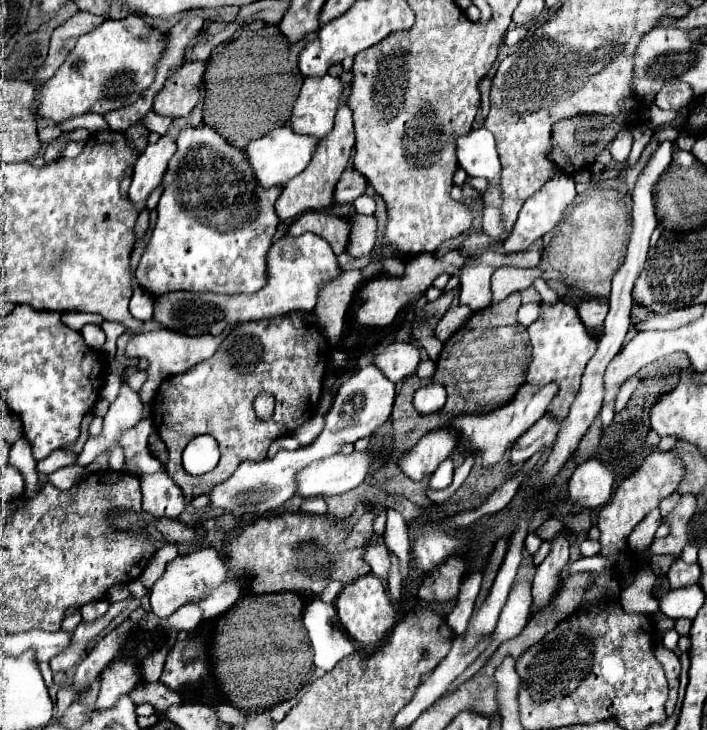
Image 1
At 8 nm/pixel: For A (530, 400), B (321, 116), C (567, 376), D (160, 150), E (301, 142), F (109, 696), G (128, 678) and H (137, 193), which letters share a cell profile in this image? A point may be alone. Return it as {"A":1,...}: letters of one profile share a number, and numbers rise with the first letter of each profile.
{"A":1,"B":2,"C":3,"D":4,"E":5,"F":6,"G":6,"H":4}

